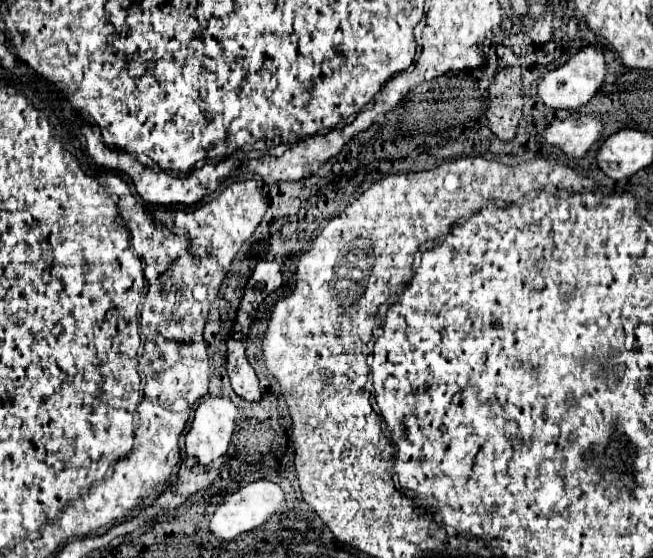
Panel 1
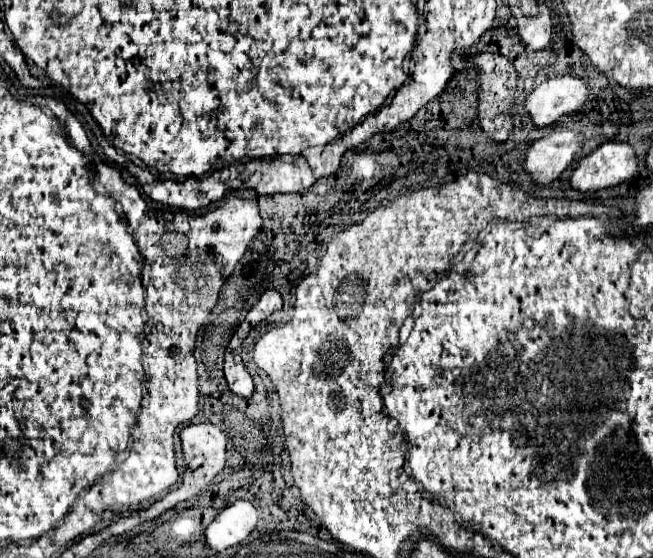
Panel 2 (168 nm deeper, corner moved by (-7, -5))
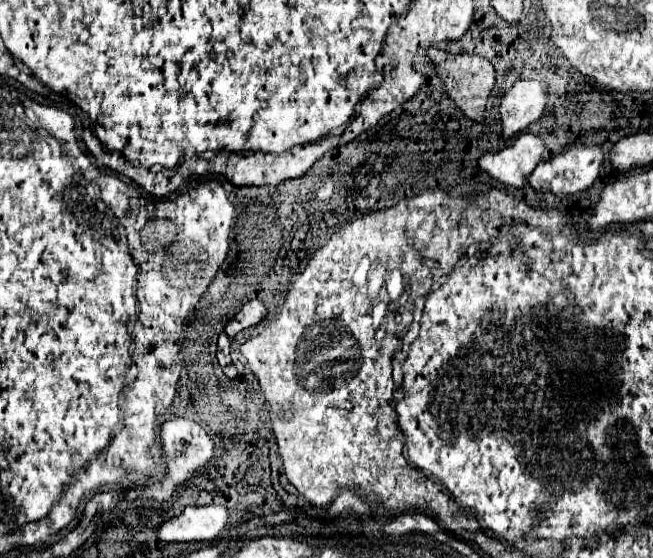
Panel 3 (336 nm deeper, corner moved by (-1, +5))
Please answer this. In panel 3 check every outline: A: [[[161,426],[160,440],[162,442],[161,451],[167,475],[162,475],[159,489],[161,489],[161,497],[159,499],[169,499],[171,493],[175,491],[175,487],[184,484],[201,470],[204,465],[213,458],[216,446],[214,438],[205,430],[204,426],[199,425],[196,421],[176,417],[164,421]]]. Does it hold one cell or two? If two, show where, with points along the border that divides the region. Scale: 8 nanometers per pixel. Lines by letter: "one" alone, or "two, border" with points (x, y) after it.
A: one

